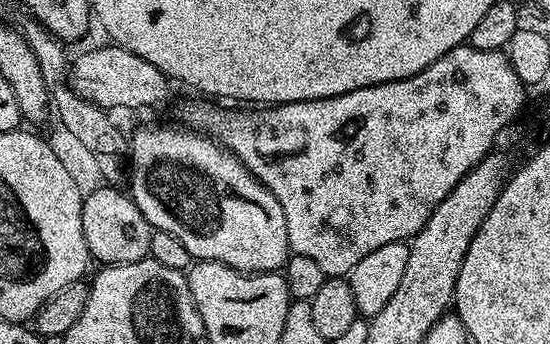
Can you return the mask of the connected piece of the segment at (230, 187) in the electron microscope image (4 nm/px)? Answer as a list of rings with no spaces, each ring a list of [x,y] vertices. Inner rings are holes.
[[[180,125],[175,126],[140,127],[133,133],[132,141],[130,137],[130,153],[132,149],[132,189],[130,189],[130,196],[138,209],[141,210],[142,216],[145,217],[151,228],[166,233],[174,233],[174,237],[178,237],[178,241],[182,241],[182,245],[186,245],[186,249],[192,255],[193,260],[203,261],[209,259],[215,263],[233,267],[235,271],[243,271],[253,275],[279,272],[284,264],[288,262],[290,248],[288,234],[286,233],[286,217],[282,213],[282,205],[278,205],[278,199],[248,172],[242,165],[242,161],[238,161],[232,152],[220,146],[216,140],[209,139],[207,135],[202,135],[198,131],[185,129]]]

